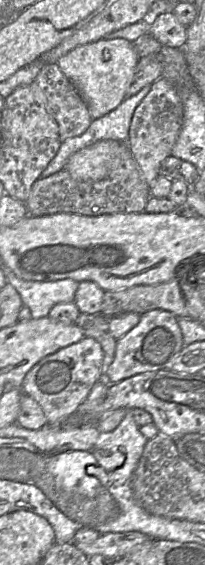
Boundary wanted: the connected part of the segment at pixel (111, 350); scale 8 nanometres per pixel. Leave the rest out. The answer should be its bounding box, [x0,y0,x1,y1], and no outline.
[76,313,116,378]

